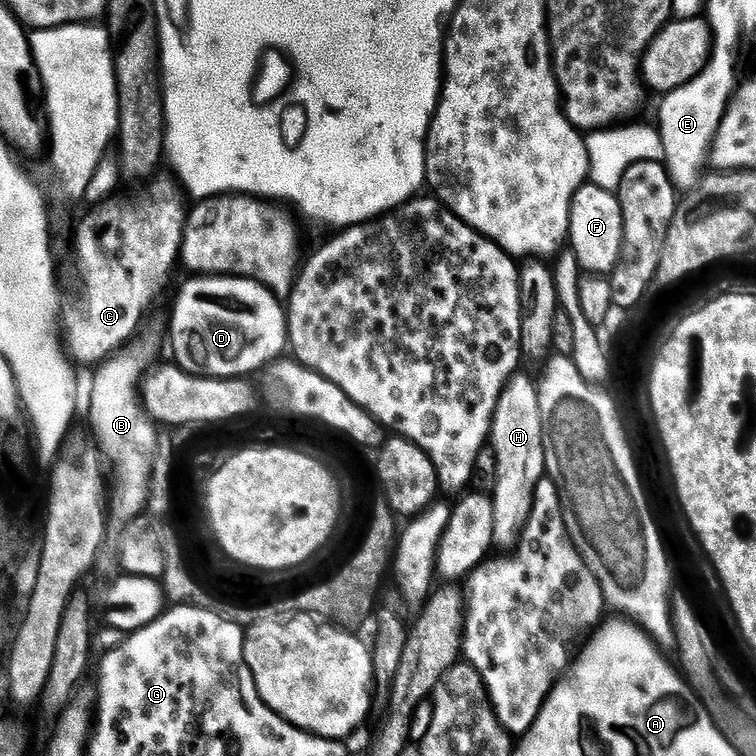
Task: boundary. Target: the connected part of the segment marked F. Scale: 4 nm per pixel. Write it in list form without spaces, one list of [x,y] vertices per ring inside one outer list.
[[[585,182],[576,191],[576,196],[572,200],[572,217],[570,218],[568,235],[570,237],[570,249],[577,256],[577,262],[585,273],[608,274],[612,267],[615,269],[621,263],[625,242],[624,215],[622,214],[619,195],[616,192],[602,190],[597,184]]]

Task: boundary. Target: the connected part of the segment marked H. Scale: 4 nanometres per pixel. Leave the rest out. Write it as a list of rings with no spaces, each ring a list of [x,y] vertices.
[[[517,374],[508,381],[492,419],[490,447],[496,455],[496,486],[490,495],[494,506],[493,545],[497,549],[515,549],[528,526],[536,501],[536,488],[545,479],[544,439],[539,394],[534,380]]]

